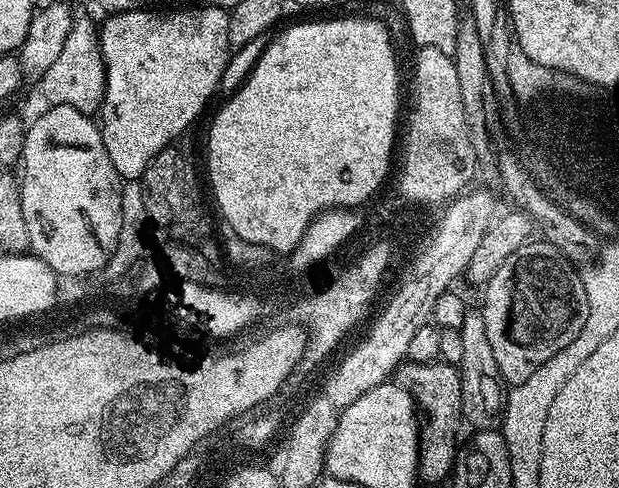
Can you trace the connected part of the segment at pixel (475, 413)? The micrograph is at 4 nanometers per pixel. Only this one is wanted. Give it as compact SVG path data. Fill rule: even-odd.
M467 309L464 324L458 330L462 341L462 359L457 366L462 393L462 416L467 427L475 431L498 430L506 411L507 383L502 381L500 368L496 368L496 356L484 329L484 316L481 309Z

